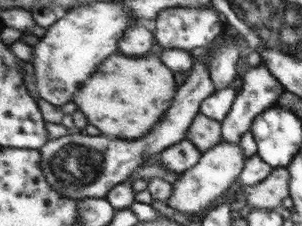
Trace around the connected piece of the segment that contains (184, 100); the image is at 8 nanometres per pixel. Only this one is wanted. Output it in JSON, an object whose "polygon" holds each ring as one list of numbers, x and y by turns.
{"polygon":[[227,28,225,34,213,45,207,48,209,65,202,59,196,58,193,70,189,71,187,79,178,88,178,95,162,123,142,139,110,139,110,137,94,137,72,133,54,138,40,149,42,153,41,167,46,173,54,190,64,197,82,201,87,198,106,198,113,188,125,183,136,169,141,169,148,157,158,155,177,143,184,141,194,118,200,113,202,102,216,92,211,78,210,63,215,58,219,47,223,46,226,34,234,32]]}

